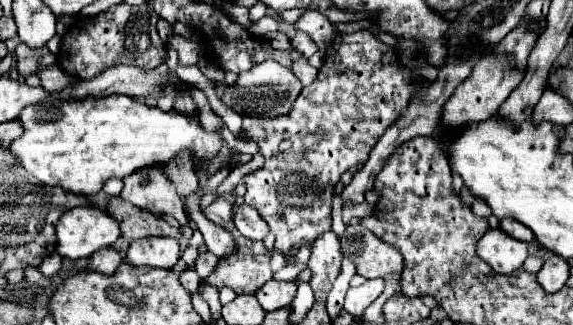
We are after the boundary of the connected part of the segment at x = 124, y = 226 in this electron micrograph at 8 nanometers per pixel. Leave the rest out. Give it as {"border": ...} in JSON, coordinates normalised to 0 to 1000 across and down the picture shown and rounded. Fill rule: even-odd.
{"border":[[[208,603],[194,609],[190,634],[187,634],[190,665],[197,665],[208,695],[211,695],[211,720],[215,732],[229,751],[236,738],[246,732],[264,732],[264,726],[281,726],[281,732],[302,732],[302,738],[316,738],[319,720],[312,702],[295,695],[284,671],[246,652],[243,640],[215,622]]]}

